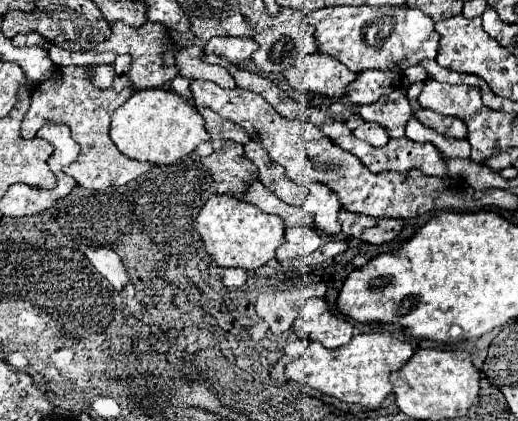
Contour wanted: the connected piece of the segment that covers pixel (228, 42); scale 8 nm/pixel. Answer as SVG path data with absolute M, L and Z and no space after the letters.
M213 37L209 39L205 53L221 55L227 57L231 63L241 63L251 57L251 53L257 49L257 43L253 39L243 39L243 37Z

